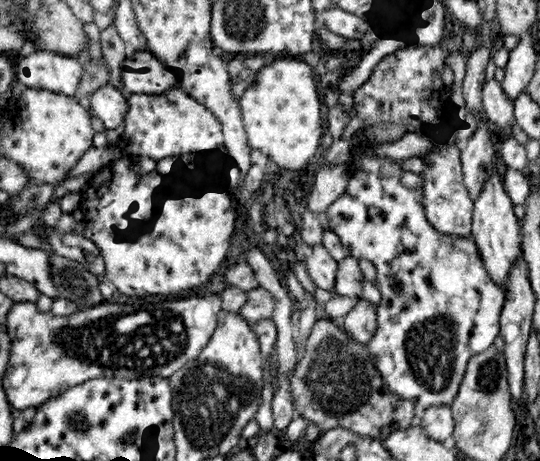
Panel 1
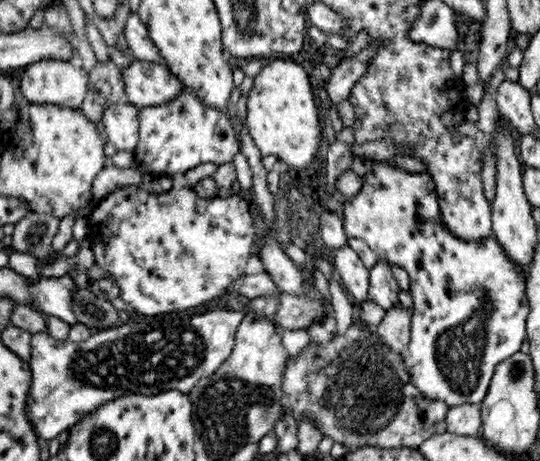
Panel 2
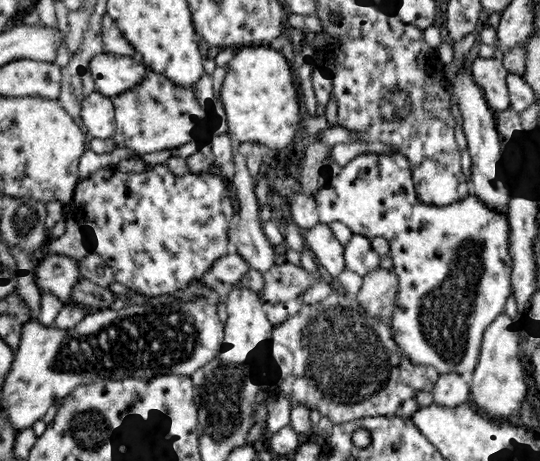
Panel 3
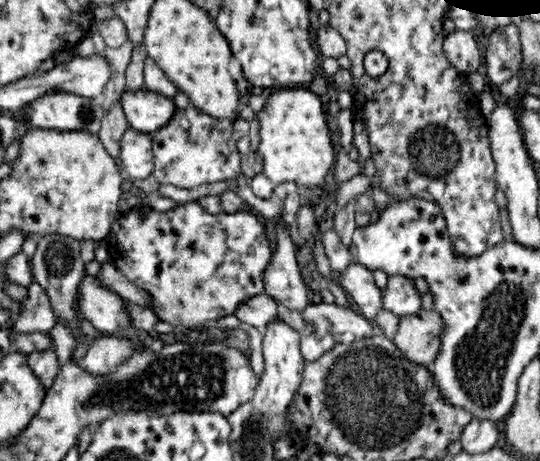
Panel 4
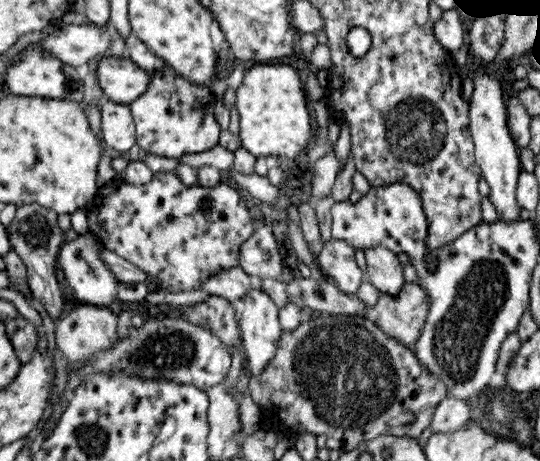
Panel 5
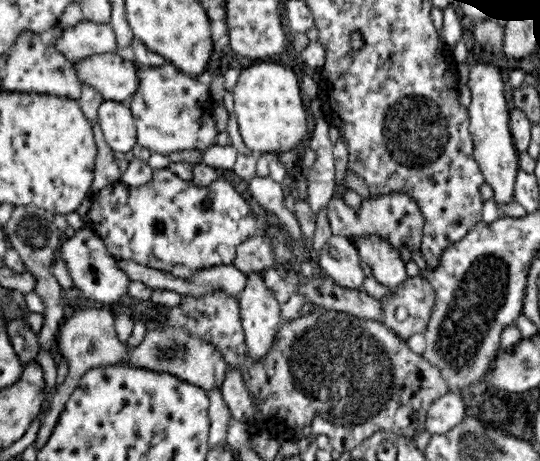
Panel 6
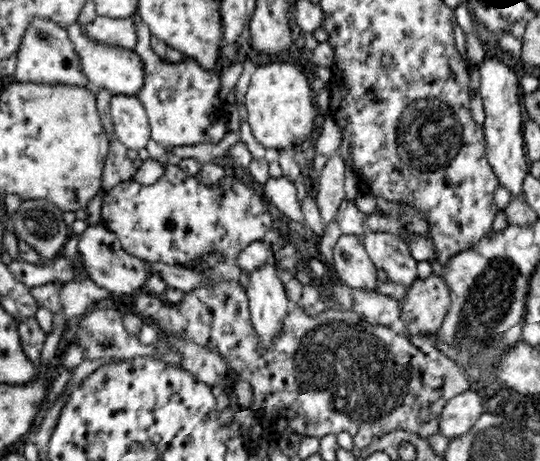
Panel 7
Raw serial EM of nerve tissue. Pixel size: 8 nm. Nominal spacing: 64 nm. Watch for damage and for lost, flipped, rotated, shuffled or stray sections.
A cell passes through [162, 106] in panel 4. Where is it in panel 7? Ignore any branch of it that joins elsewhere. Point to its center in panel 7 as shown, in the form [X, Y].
[119, 70]

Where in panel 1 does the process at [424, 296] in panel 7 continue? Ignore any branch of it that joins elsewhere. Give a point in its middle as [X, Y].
[360, 324]

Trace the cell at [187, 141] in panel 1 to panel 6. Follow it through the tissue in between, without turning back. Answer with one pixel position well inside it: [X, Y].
[172, 112]

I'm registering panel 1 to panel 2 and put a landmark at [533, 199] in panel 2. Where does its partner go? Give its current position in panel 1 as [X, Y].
[514, 199]

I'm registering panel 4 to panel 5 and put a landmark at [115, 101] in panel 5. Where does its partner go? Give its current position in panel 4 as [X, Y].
[132, 129]

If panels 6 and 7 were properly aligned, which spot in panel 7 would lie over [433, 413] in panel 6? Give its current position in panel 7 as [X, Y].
[453, 413]

